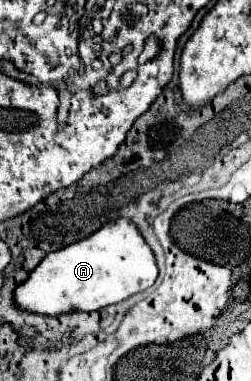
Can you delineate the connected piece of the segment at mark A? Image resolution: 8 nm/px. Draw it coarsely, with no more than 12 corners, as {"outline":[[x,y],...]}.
{"outline":[[130,219],[48,253],[16,287],[40,315],[98,311],[154,285]]}

